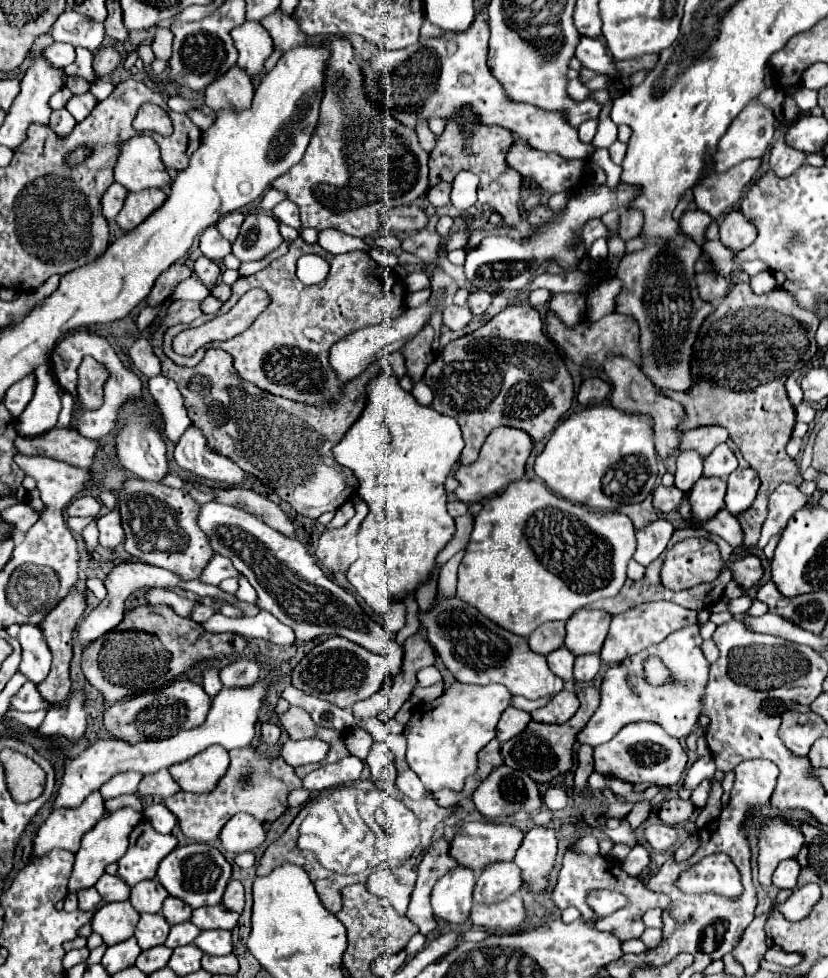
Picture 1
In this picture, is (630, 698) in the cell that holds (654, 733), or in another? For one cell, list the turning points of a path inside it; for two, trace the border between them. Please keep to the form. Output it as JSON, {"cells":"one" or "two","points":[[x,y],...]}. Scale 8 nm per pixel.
{"cells":"two","points":[[594,747],[612,740],[628,724],[641,721],[660,724],[670,736],[680,741]]}

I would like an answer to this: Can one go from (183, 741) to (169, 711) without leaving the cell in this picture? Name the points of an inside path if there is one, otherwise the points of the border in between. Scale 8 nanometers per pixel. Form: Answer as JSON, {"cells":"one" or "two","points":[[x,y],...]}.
{"cells":"two","points":[[112,738],[134,745],[148,740],[156,741],[171,738],[176,736],[178,732],[197,728],[206,721],[212,699]]}

